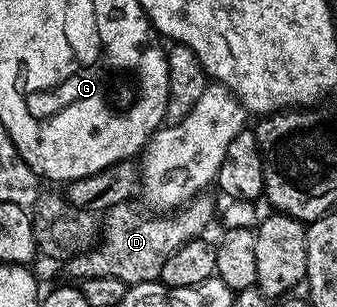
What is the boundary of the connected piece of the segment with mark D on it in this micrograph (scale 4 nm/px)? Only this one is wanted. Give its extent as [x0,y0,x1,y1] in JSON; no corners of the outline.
[64,195,213,287]

